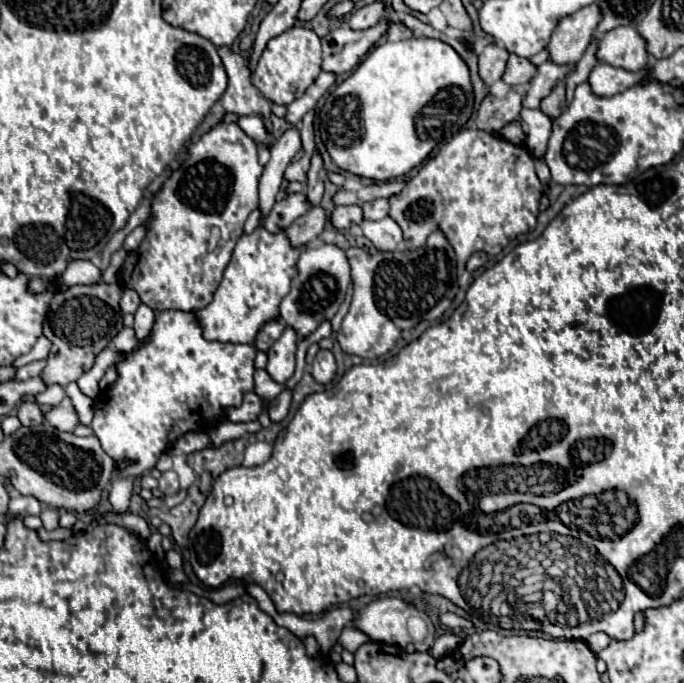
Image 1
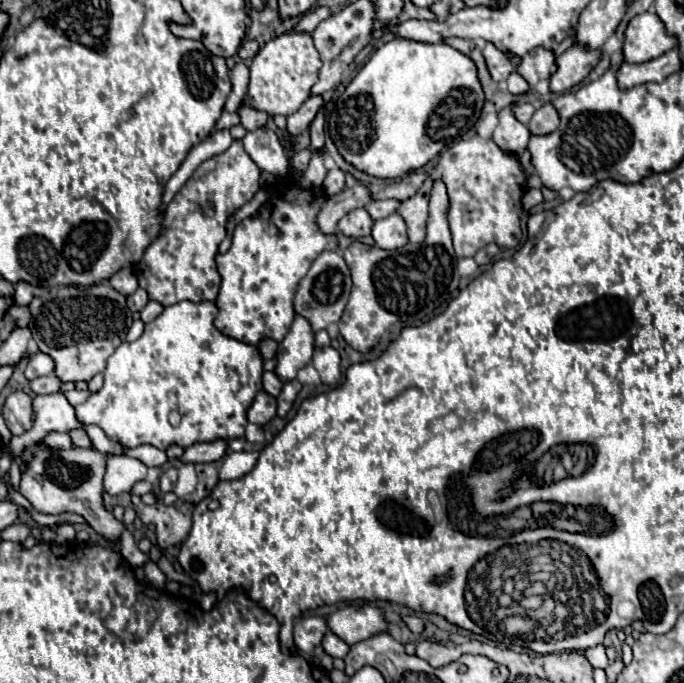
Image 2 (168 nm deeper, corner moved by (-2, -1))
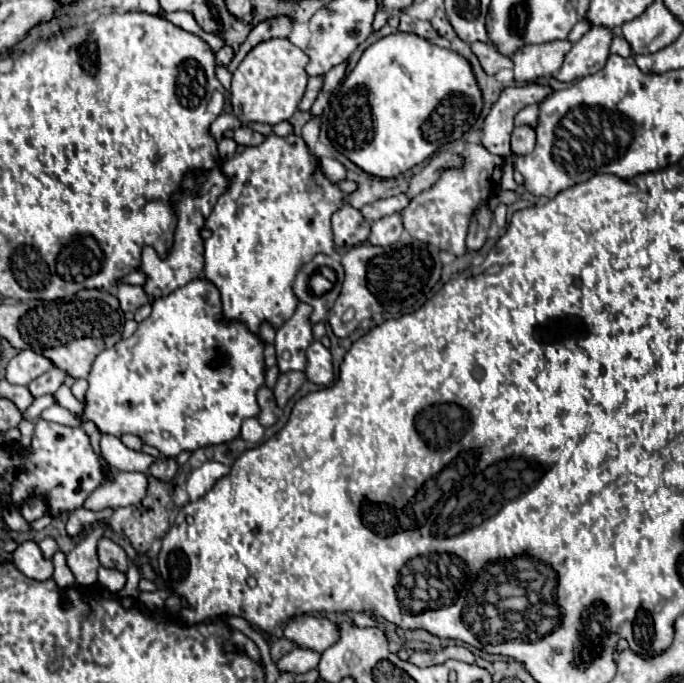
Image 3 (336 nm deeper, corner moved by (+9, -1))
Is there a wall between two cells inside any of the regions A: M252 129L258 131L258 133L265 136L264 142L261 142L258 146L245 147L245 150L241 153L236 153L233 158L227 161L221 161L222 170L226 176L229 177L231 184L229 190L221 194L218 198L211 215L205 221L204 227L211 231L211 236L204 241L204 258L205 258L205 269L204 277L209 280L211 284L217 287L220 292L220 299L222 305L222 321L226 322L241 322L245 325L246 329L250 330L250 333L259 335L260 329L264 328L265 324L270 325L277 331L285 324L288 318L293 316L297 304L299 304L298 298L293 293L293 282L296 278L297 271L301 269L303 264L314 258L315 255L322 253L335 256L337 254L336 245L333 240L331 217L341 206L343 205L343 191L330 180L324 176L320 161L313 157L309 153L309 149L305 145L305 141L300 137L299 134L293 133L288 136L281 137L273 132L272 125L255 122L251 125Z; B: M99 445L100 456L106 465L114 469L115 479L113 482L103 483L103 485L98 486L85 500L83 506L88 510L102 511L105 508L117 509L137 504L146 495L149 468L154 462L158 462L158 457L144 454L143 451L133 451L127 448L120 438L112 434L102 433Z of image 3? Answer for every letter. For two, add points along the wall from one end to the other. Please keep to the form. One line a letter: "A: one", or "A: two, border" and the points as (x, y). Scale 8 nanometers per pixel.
A: one
B: two, border (115, 472), (117, 470), (134, 470), (147, 474)

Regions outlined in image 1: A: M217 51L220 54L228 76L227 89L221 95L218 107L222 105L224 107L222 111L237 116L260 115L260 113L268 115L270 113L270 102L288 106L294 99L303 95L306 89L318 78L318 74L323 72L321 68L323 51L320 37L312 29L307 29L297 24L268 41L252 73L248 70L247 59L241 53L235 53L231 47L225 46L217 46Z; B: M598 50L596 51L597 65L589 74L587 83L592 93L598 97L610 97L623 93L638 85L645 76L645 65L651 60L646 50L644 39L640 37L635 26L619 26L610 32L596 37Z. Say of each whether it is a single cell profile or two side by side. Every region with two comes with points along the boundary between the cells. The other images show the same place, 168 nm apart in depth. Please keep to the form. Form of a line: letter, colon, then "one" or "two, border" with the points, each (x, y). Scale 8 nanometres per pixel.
A: two, border (252, 73), (251, 82), (254, 87), (271, 101)
B: two, border (598, 62), (607, 62), (632, 72), (642, 69)

